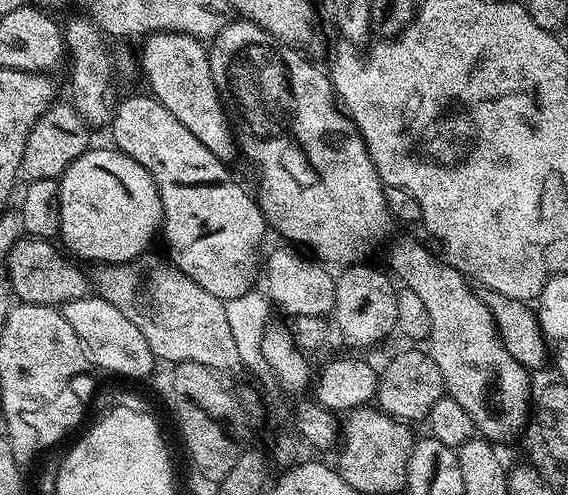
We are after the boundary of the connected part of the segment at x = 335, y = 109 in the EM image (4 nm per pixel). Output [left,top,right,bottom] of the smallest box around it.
[207,18,393,265]

